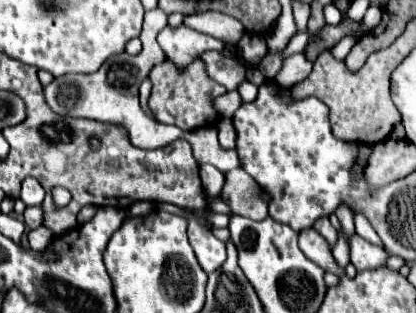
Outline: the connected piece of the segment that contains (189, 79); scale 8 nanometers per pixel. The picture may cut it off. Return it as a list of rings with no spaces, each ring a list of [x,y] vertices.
[[[164,60],[162,64],[152,68],[148,78],[152,80],[152,94],[150,94],[148,106],[154,112],[158,122],[176,124],[180,128],[200,128],[204,124],[214,124],[218,120],[218,114],[212,108],[212,98],[224,94],[226,88],[222,88],[206,74],[204,62],[194,60],[194,64],[186,68],[184,76],[178,76],[178,70],[174,68],[174,64],[170,64],[170,60]]]

